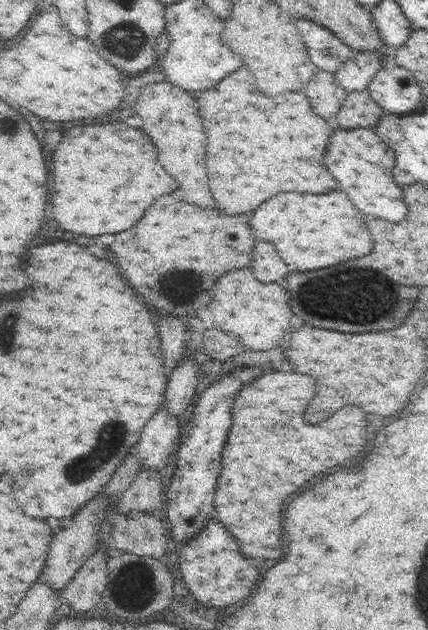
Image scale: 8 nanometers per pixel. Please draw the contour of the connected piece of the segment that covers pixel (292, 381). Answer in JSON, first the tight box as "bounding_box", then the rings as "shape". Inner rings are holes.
{"bounding_box":[214,372,366,560],"shape":[[[272,372],[262,374],[252,386],[242,388],[236,396],[232,406],[234,426],[228,434],[228,442],[224,446],[224,460],[222,460],[222,474],[218,478],[218,488],[214,496],[216,504],[216,518],[234,534],[240,552],[252,552],[256,558],[270,558],[276,560],[282,554],[280,534],[280,510],[286,498],[302,488],[308,480],[316,478],[318,474],[328,472],[336,464],[342,464],[350,458],[356,458],[364,444],[366,444],[366,418],[358,406],[346,406],[328,420],[320,424],[306,424],[302,420],[308,402],[314,398],[316,382],[312,376],[300,372]]]}

